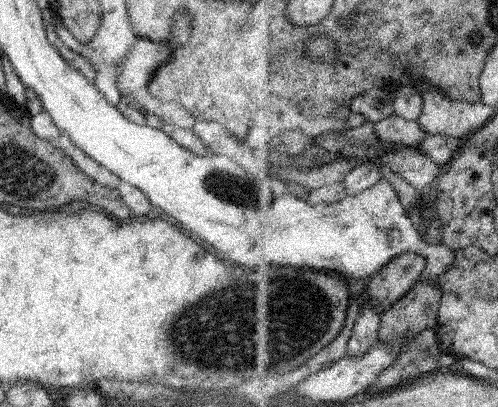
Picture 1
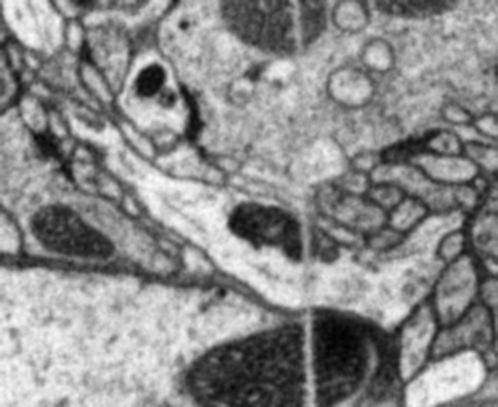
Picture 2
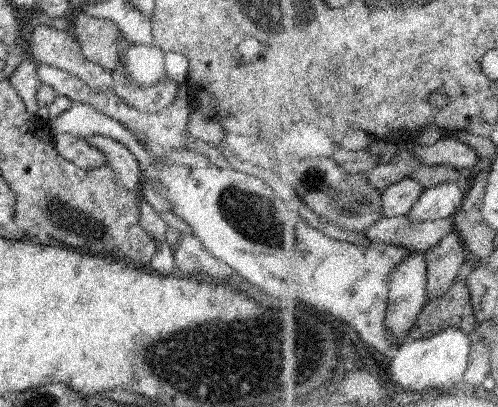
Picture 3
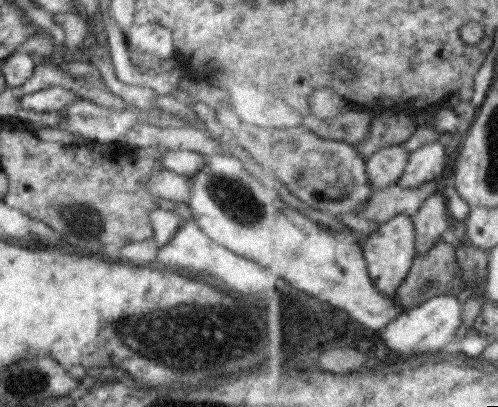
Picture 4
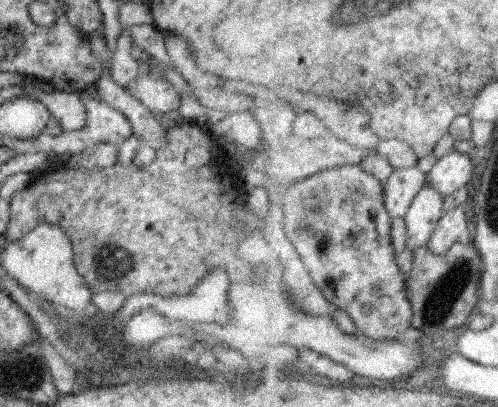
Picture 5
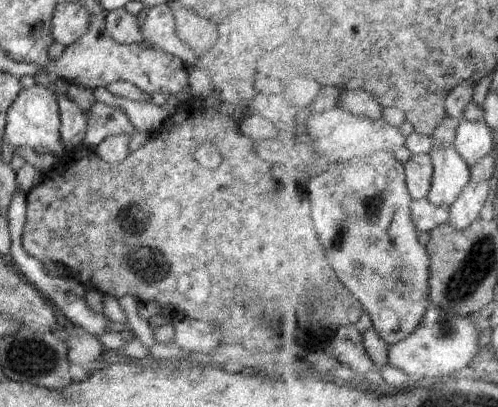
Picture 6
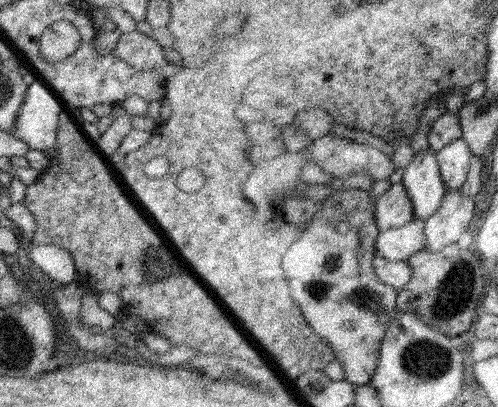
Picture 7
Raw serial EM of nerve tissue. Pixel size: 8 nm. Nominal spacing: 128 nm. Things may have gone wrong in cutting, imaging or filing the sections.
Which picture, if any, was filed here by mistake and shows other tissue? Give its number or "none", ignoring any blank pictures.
none

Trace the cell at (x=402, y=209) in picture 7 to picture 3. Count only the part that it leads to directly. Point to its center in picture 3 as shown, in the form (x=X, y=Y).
(x=398, y=201)

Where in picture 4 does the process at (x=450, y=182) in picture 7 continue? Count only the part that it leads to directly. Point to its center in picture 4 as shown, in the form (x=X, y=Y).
(x=427, y=166)

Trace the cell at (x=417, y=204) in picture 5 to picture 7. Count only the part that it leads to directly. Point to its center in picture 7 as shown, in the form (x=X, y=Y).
(x=425, y=178)

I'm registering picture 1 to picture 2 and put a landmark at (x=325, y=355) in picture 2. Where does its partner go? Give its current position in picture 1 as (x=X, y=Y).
(x=278, y=313)

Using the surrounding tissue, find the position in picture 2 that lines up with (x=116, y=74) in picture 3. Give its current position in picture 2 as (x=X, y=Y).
(x=128, y=98)

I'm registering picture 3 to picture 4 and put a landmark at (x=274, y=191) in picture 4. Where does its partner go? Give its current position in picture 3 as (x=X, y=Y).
(x=293, y=215)

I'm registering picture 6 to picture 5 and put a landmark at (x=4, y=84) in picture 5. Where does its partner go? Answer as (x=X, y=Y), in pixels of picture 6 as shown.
(x=18, y=81)

